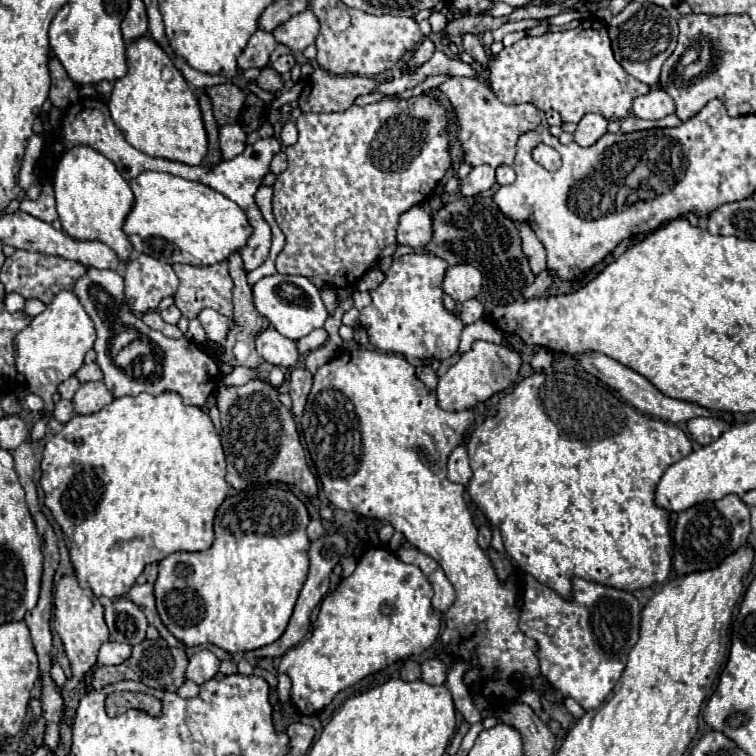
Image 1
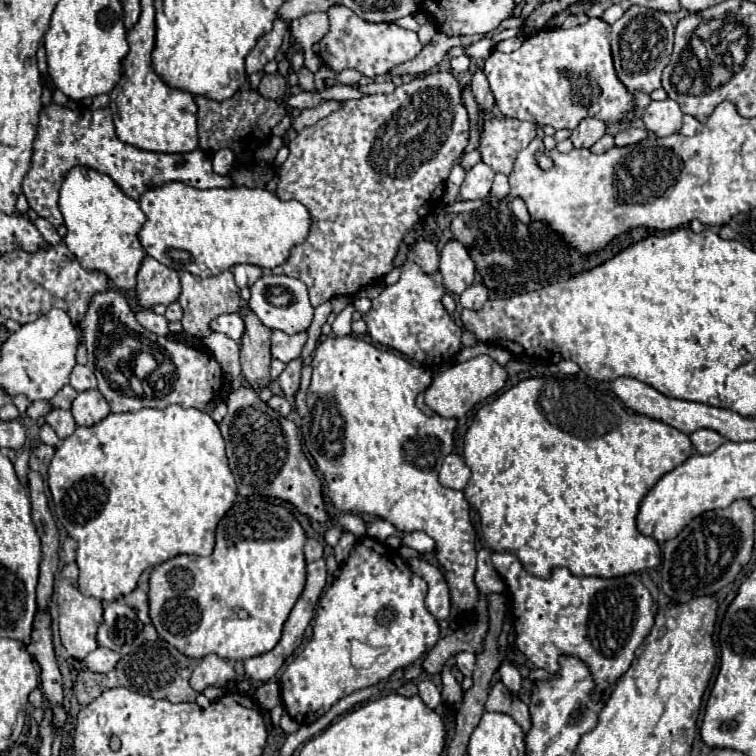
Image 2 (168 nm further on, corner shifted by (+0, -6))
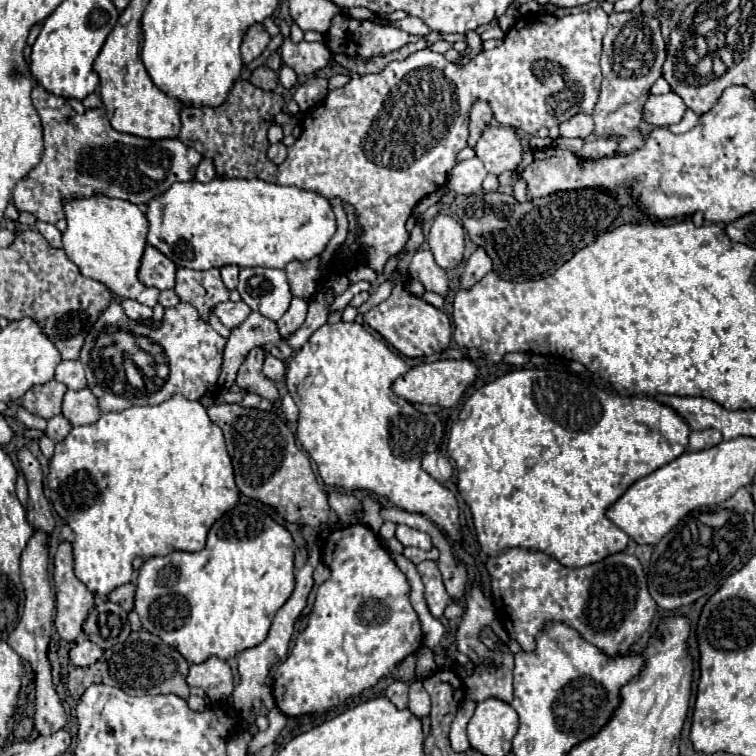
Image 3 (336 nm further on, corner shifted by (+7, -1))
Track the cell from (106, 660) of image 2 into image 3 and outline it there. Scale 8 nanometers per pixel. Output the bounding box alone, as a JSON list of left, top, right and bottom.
[70,640,102,666]

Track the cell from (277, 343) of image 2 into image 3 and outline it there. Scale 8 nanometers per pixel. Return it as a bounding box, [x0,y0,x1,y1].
[276,298,308,340]

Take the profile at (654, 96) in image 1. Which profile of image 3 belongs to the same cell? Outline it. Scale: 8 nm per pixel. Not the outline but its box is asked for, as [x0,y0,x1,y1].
[642,92,686,126]

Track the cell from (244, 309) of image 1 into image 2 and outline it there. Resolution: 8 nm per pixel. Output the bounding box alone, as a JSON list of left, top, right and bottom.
[239,309,271,391]

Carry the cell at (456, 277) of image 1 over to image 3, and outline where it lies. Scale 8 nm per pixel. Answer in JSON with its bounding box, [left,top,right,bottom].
[428,214,464,270]

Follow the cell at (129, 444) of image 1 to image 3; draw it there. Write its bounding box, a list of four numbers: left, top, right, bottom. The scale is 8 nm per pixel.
[48,394,238,596]

